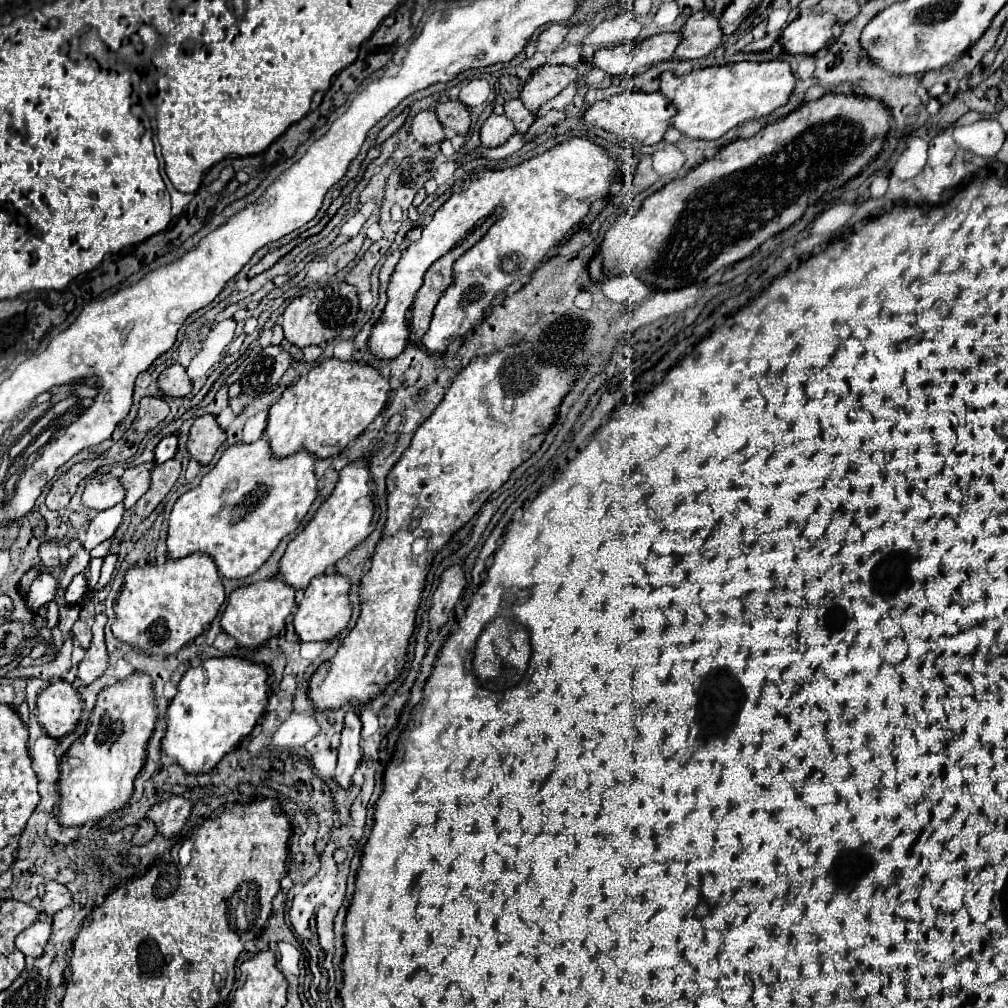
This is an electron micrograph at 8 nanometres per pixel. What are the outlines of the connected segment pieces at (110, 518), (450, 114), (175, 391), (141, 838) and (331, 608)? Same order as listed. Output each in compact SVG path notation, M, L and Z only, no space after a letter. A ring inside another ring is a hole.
M122 502L116 504L116 506L112 506L112 508L108 508L108 510L100 510L100 512L92 518L92 522L88 524L86 540L82 542L82 546L84 546L86 550L92 550L94 546L98 546L98 544L102 544L104 540L112 538L114 532L116 532L116 528L118 528L120 522L122 522L122 514L124 514L124 504L122 504Z
M460 100L440 102L436 106L436 114L442 120L446 130L450 130L454 134L462 134L462 136L468 134L468 130L470 130L470 112Z
M172 364L158 376L158 386L166 396L182 398L192 392L192 382L186 374L186 368L180 364Z
M142 818L140 824L138 824L138 830L136 830L136 834L134 834L134 844L136 844L136 846L146 844L146 842L152 840L154 834L156 834L156 828L154 828L154 824L150 822L150 818Z
M332 574L332 576L316 576L312 584L304 590L304 598L298 604L298 612L294 616L294 628L300 640L304 642L324 642L334 636L338 636L352 618L352 606L348 600L352 582L344 574Z

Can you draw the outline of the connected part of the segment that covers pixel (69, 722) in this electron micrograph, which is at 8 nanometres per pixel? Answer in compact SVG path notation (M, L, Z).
M64 680L50 684L38 696L36 716L48 736L62 738L72 734L82 716L82 704L78 692L72 688L72 684Z

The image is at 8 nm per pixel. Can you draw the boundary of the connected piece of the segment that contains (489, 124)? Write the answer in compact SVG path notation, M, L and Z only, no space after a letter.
M490 114L486 122L482 124L482 146L484 148L496 148L502 146L512 134L516 132L512 120L508 120L504 114Z

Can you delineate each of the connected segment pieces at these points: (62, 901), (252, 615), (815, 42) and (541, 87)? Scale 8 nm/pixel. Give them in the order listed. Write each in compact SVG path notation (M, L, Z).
M46 882L44 888L46 888L46 892L40 900L40 912L44 912L46 916L54 916L58 910L72 904L72 894L68 892L68 888L64 884Z
M278 576L236 588L228 596L228 604L222 614L224 632L228 632L232 638L236 638L236 642L240 646L252 648L252 646L264 644L266 640L278 636L280 630L284 628L286 618L290 616L290 610L294 606L294 594L296 594L296 590L290 588L290 584L286 584Z
M828 12L800 14L784 30L780 42L784 50L790 54L816 54L832 40L836 24L838 18Z
M546 64L538 68L526 82L520 98L524 106L530 112L538 112L538 108L552 100L556 94L560 94L568 84L576 82L578 70L572 66L556 66L556 64Z

